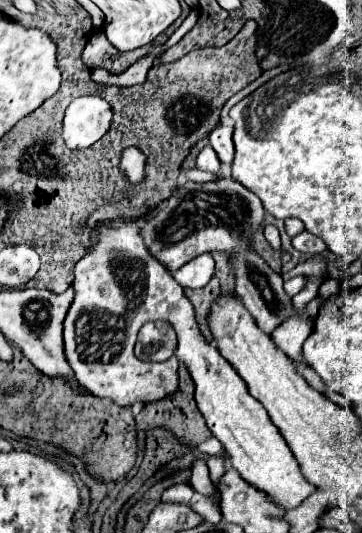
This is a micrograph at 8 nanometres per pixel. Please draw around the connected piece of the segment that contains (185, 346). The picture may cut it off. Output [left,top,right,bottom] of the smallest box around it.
[64,219,316,511]

